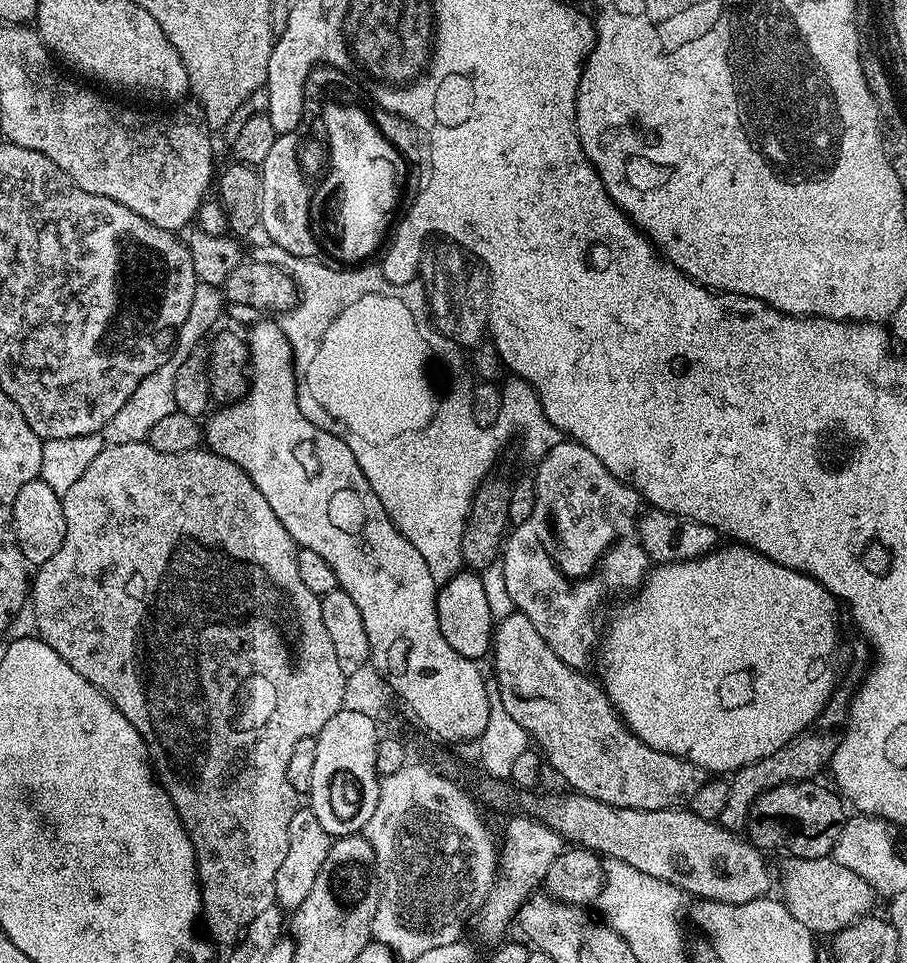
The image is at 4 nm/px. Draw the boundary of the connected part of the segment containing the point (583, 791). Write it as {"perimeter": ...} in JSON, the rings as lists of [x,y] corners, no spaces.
{"perimeter":[[[512,611],[495,625],[492,633],[490,661],[496,671],[495,691],[500,693],[500,704],[522,726],[542,753],[543,759],[569,784],[573,793],[634,810],[662,810],[687,805],[706,779],[703,768],[694,766],[669,752],[654,750],[635,736],[616,713],[608,700],[608,693],[599,683],[584,677],[583,671],[569,667],[546,646],[546,638],[534,630],[534,622],[526,614]]]}

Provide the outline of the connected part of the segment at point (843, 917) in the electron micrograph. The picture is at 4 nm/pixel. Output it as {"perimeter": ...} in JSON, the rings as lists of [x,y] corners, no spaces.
{"perimeter":[[[831,856],[822,858],[785,859],[784,873],[778,876],[778,892],[784,901],[786,910],[806,926],[817,937],[831,938],[850,926],[856,920],[869,915],[873,911],[872,903],[878,900],[876,891],[866,882],[866,878],[858,878],[854,870],[846,870]]]}

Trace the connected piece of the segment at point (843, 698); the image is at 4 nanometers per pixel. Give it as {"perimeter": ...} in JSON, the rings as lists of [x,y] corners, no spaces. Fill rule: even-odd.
{"perimeter":[[[837,690],[832,693],[827,706],[820,711],[820,717],[812,723],[811,728],[800,732],[782,750],[774,750],[766,758],[754,762],[745,768],[739,768],[730,780],[730,802],[726,802],[726,810],[722,810],[719,824],[734,833],[740,834],[745,830],[744,823],[750,820],[750,809],[761,793],[783,784],[797,784],[799,780],[816,780],[819,772],[829,767],[832,762],[834,750],[838,750],[840,739],[844,736],[844,730],[848,723],[849,693]]]}

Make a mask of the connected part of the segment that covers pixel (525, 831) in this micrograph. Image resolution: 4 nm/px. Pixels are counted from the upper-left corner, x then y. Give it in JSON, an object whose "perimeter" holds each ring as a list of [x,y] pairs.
{"perimeter":[[[527,814],[519,815],[505,826],[504,849],[501,852],[499,849],[498,852],[499,871],[501,868],[508,876],[497,875],[493,879],[490,894],[485,898],[484,905],[479,908],[478,919],[475,921],[476,928],[484,940],[500,942],[505,939],[504,931],[513,927],[520,907],[543,885],[546,870],[550,870],[550,862],[554,862],[554,858],[558,858],[566,848],[566,841],[541,820]]]}

